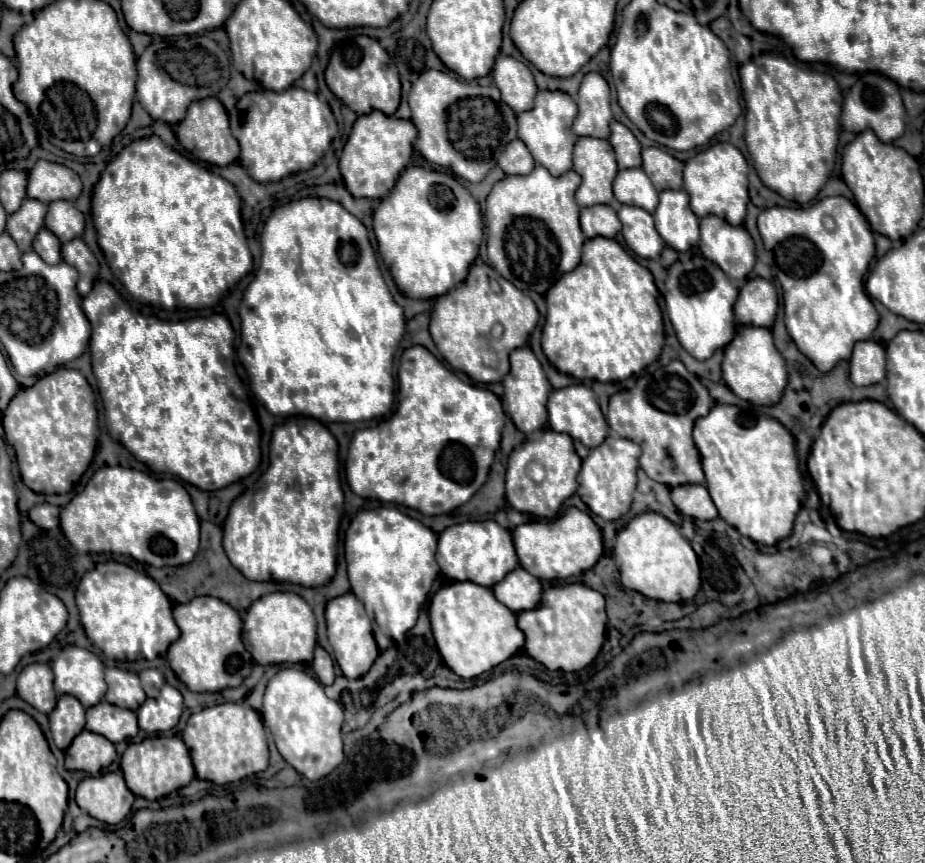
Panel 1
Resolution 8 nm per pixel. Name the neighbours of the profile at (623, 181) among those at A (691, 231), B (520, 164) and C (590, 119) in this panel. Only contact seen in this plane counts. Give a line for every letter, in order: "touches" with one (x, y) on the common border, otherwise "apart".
A: touches (656, 202)
B: apart
C: apart

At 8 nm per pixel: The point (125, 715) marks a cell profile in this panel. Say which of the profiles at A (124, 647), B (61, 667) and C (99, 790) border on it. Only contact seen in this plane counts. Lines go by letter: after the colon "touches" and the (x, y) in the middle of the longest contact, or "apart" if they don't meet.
A: apart
B: touches (94, 704)
C: apart

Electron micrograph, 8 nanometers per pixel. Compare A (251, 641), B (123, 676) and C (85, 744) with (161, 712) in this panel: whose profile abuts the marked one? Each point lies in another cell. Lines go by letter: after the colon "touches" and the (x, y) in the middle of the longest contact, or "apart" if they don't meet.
A: apart
B: touches (141, 704)
C: apart

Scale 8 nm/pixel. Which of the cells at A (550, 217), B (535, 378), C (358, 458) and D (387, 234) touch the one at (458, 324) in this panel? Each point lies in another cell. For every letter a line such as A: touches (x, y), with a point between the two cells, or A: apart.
A: touches (508, 280)
B: touches (509, 361)
C: touches (474, 382)
D: touches (457, 284)

